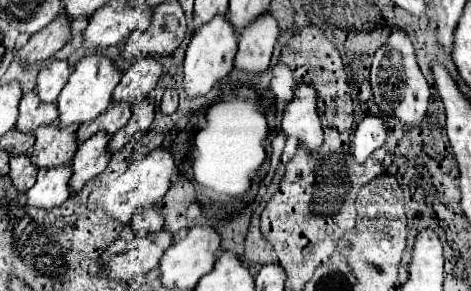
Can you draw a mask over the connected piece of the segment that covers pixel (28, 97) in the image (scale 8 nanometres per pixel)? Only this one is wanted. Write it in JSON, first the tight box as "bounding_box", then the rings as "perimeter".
{"bounding_box":[17,90,57,132],"perimeter":[[[31,90],[21,98],[19,104],[19,118],[17,118],[17,130],[21,132],[33,132],[41,124],[51,124],[57,120],[57,104],[47,104],[37,98],[37,92]]]}

